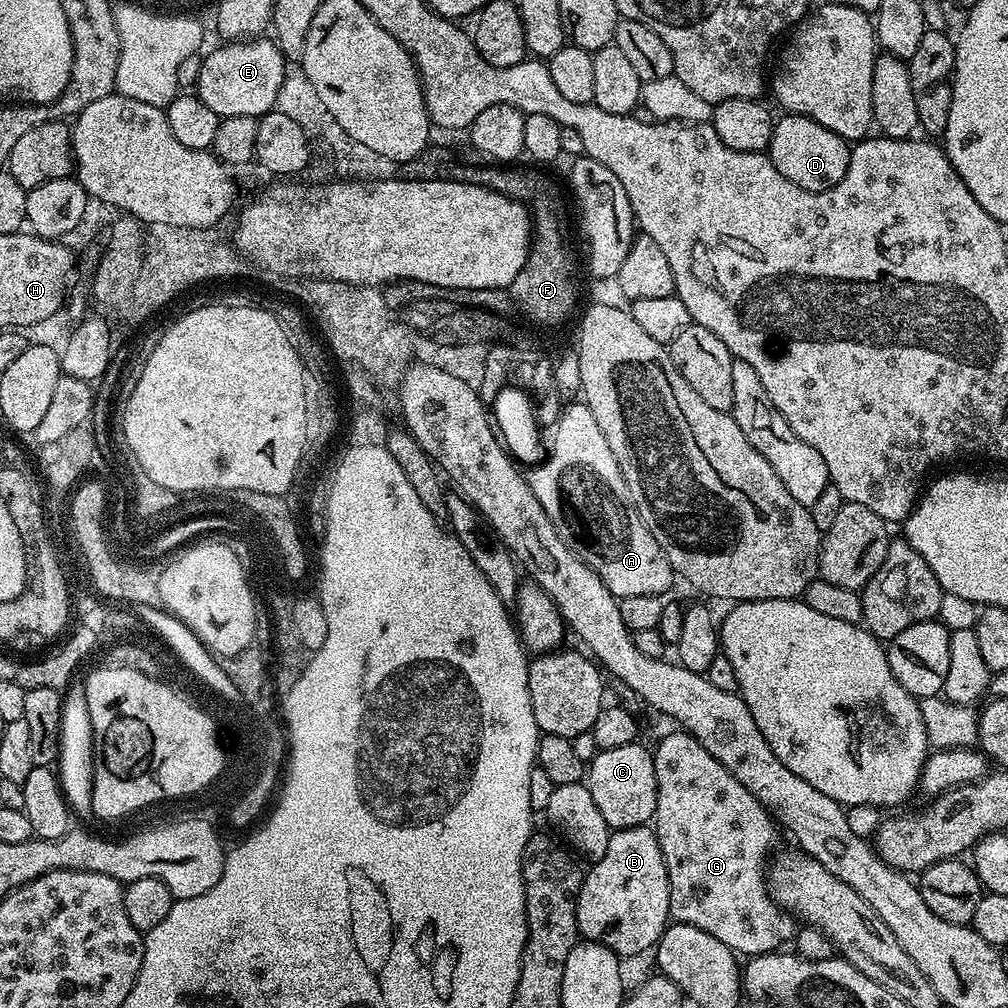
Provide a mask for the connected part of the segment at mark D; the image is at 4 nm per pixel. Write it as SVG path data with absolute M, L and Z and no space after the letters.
M784 114L773 123L772 137L768 143L766 154L774 162L778 174L794 186L802 186L802 190L821 192L830 190L846 178L846 170L850 166L852 149L849 141L844 140L834 130L826 130L826 126L818 126L805 116Z

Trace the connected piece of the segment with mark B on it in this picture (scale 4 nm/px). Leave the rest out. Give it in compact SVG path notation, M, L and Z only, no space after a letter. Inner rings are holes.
M648 826L615 829L606 854L591 867L576 899L577 933L584 940L608 947L620 958L655 949L670 923L670 886L655 831Z

